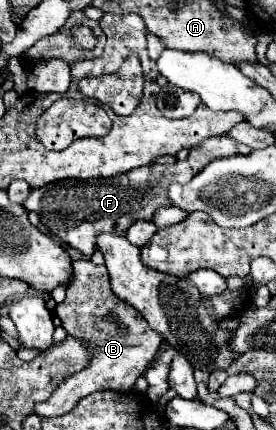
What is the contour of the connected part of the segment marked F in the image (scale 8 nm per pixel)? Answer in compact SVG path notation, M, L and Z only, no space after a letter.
M210 137L204 141L204 145L192 147L190 155L184 161L176 161L172 165L142 165L138 169L132 169L124 175L108 177L108 179L62 179L52 181L44 187L32 189L28 199L24 201L26 211L36 211L40 215L40 221L64 243L78 249L84 255L92 255L96 251L96 233L124 233L124 229L136 221L136 217L152 219L154 211L164 205L168 207L168 185L172 181L176 183L188 183L208 161L224 155L236 155L238 143L228 137Z

